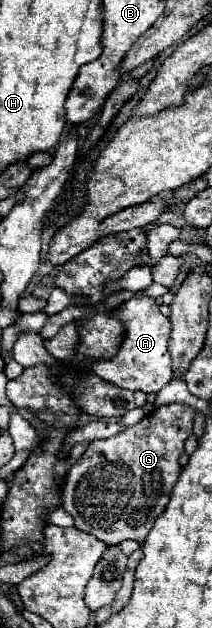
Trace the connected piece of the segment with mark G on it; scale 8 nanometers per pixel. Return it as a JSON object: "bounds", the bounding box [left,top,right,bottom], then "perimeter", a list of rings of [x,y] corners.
{"bounds":[61,403,195,545],"perimeter":[[[171,403],[165,407],[153,409],[139,423],[125,427],[121,433],[117,433],[109,439],[93,441],[85,449],[85,453],[79,457],[79,461],[69,469],[63,489],[61,489],[63,507],[67,513],[73,515],[75,527],[85,533],[91,533],[93,537],[97,537],[99,541],[105,541],[107,545],[115,545],[125,539],[143,543],[145,537],[149,535],[149,529],[153,527],[157,515],[169,503],[171,489],[181,471],[179,457],[183,453],[183,443],[193,429],[193,415],[195,415],[195,411],[189,405]]]}

